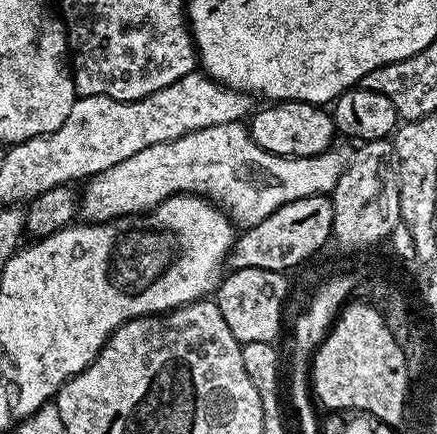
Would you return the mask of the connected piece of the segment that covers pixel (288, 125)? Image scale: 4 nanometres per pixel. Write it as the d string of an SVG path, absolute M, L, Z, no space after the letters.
M278 101L264 107L266 109L258 108L252 114L247 125L253 141L259 143L263 151L271 151L280 157L314 157L334 148L333 137L338 136L337 124L328 108L302 101Z

